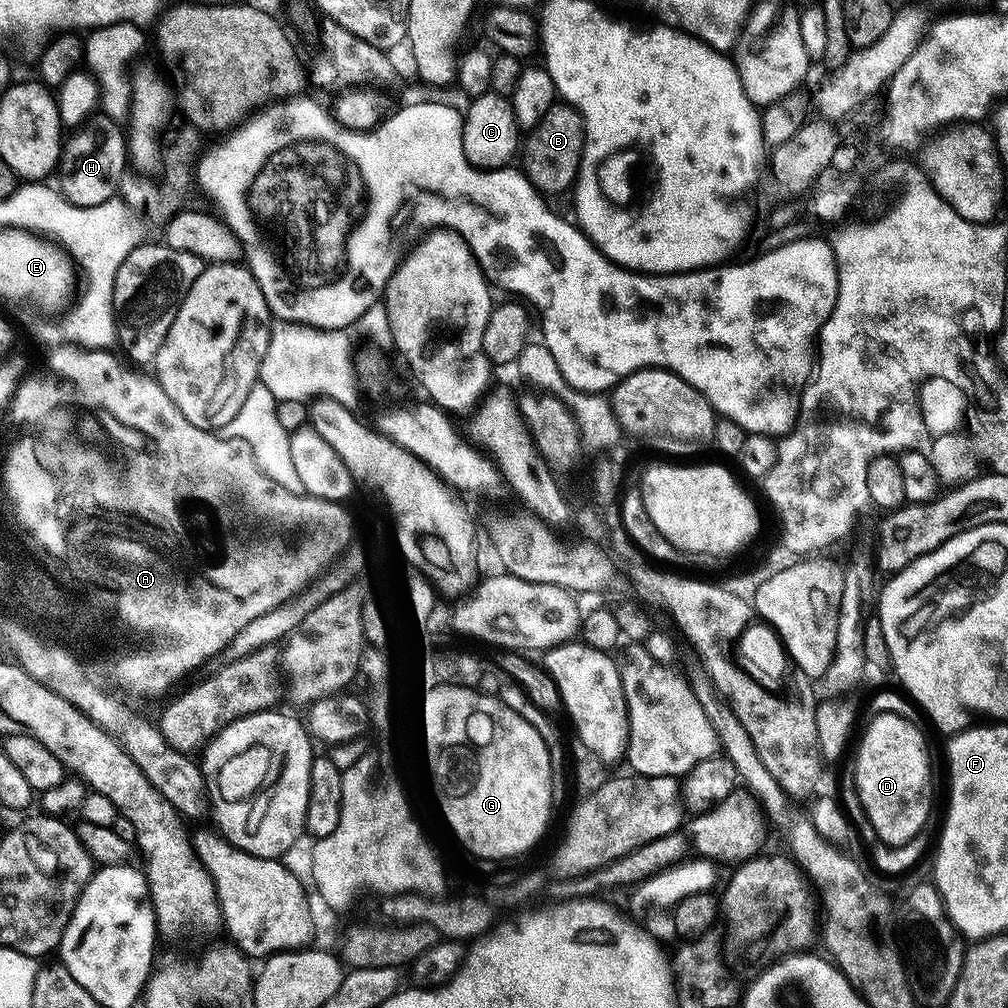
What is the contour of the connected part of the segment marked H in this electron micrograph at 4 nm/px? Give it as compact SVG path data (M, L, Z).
M92 114L75 131L62 144L58 190L74 206L102 206L102 202L119 193L120 183L126 175L124 167L130 164L125 129L106 115Z

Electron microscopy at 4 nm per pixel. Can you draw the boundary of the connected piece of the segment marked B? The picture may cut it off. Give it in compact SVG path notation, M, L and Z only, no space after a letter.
M557 102L542 114L542 118L523 137L522 156L524 165L522 171L528 181L541 194L548 192L564 192L576 183L576 176L580 172L582 150L584 149L584 120L577 108L570 104Z

